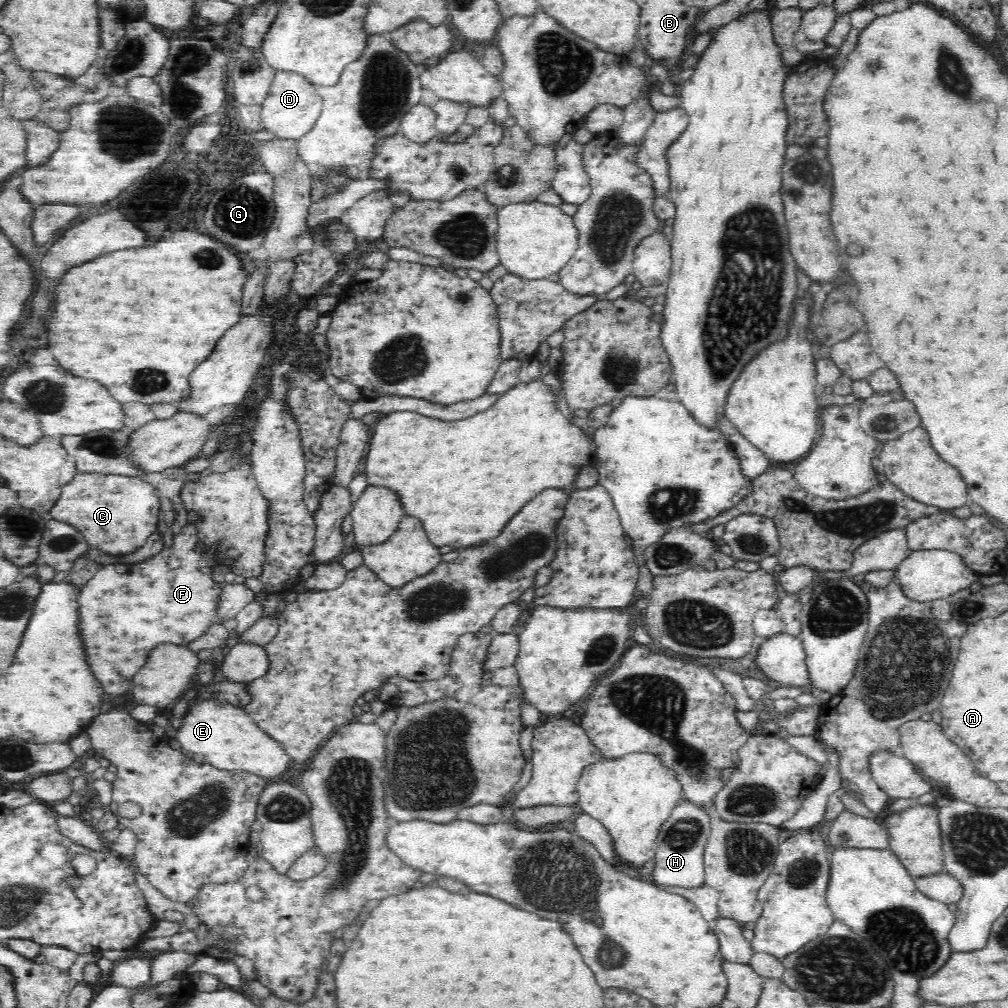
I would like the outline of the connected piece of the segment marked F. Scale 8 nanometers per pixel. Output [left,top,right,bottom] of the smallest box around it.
[76,518,221,696]

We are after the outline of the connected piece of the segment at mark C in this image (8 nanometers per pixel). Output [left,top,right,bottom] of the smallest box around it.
[50,472,160,554]

